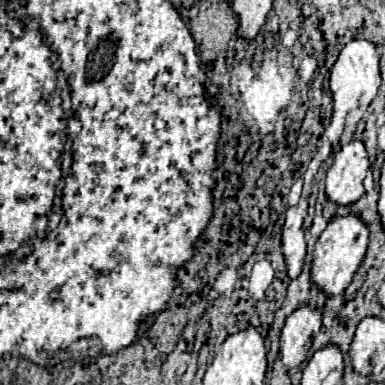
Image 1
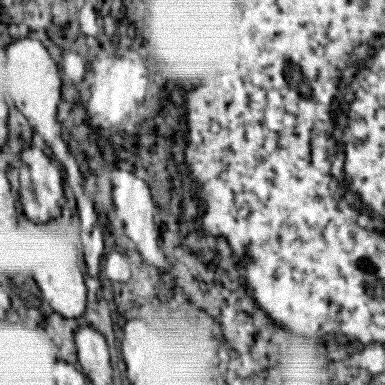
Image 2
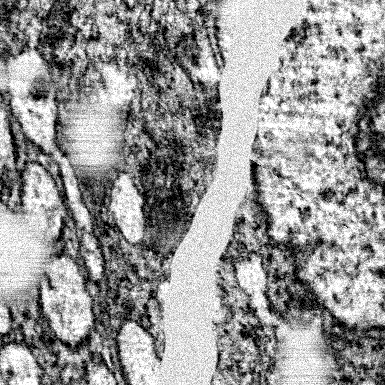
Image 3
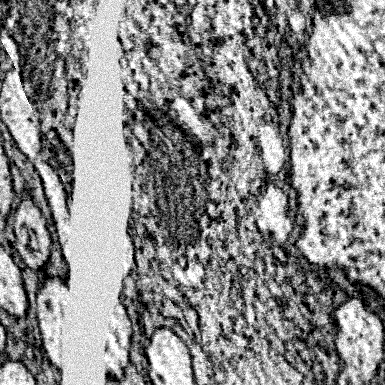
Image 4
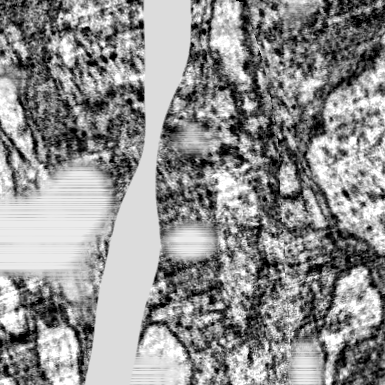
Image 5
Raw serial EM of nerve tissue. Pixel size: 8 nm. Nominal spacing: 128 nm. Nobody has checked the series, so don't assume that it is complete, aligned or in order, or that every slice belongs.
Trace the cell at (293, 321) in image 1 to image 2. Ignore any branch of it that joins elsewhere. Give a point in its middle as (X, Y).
(93, 353)

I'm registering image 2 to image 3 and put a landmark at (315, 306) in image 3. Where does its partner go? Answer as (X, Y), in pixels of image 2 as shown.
(285, 292)

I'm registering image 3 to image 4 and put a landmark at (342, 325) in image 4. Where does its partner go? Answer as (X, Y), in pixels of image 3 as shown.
(364, 352)

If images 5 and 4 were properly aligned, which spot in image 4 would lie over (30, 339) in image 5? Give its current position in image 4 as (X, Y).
(40, 341)

